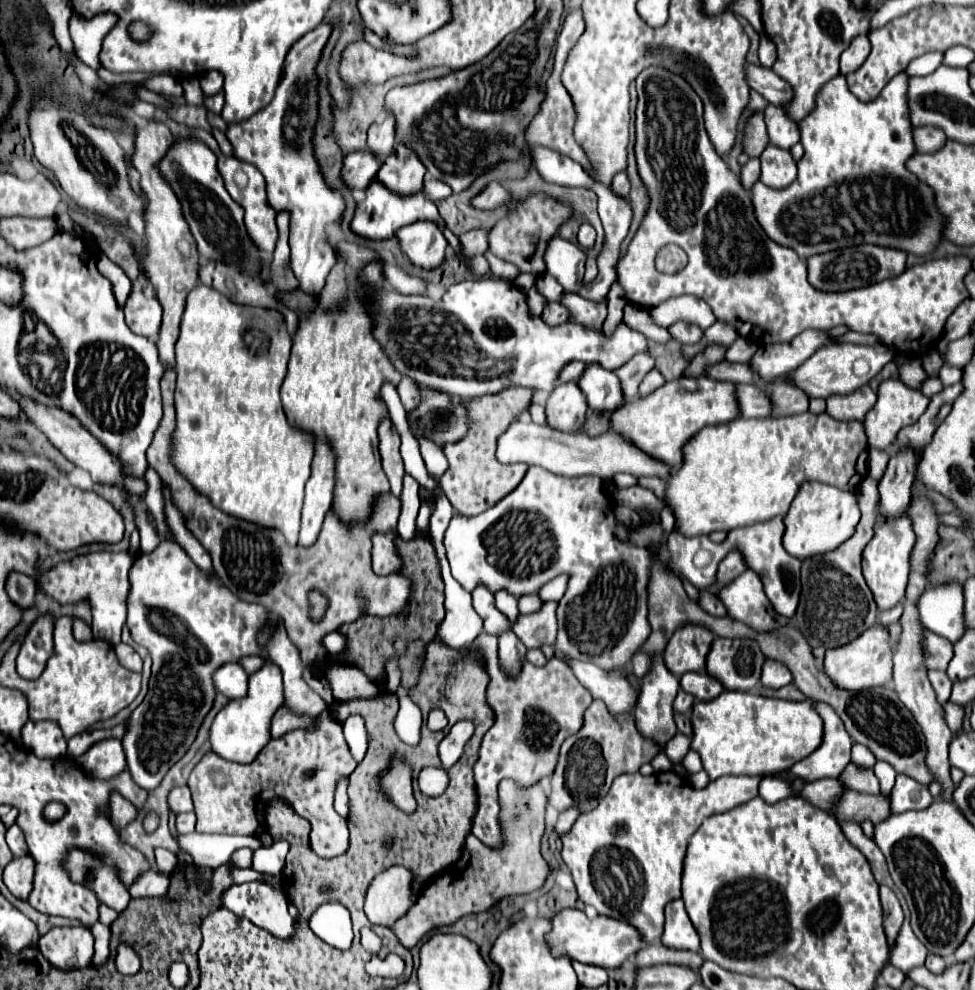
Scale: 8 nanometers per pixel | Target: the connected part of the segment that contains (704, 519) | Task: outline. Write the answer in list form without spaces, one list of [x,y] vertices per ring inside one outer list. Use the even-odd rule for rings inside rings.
[[[803,412],[775,420],[735,418],[721,426],[707,426],[687,440],[683,446],[683,462],[679,470],[671,470],[671,476],[667,478],[665,504],[675,516],[675,530],[679,530],[683,536],[701,536],[715,530],[729,532],[739,526],[751,526],[775,516],[785,516],[791,500],[805,480],[817,480],[839,490],[853,492],[863,482],[863,478],[867,478],[867,450],[863,422],[839,422],[827,412]]]

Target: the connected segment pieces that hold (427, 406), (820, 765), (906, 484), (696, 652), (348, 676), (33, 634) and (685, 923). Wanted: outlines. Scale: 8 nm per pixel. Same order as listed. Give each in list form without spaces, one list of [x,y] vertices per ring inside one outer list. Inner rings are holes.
[[[419,386],[419,396],[421,396],[421,400],[419,400],[417,408],[409,412],[409,430],[411,430],[411,434],[417,440],[419,438],[433,440],[439,448],[445,448],[447,444],[459,442],[465,436],[467,426],[471,426],[471,420],[467,416],[469,398],[455,398],[447,392],[429,390],[425,386]]]
[[[819,700],[813,702],[815,712],[823,720],[823,744],[807,756],[807,760],[799,760],[799,764],[791,766],[791,774],[797,778],[803,778],[805,782],[813,782],[819,778],[837,778],[847,762],[851,760],[851,738],[847,736],[847,730],[843,728],[843,722],[827,704],[819,704]]]
[[[893,452],[889,466],[879,480],[879,512],[883,520],[893,520],[903,516],[911,502],[911,484],[915,480],[915,452]]]
[[[695,624],[679,626],[679,630],[673,632],[673,636],[663,652],[667,668],[675,676],[683,676],[689,670],[703,672],[705,658],[707,658],[713,638],[715,638],[715,634],[709,628],[695,626]]]
[[[331,664],[325,672],[333,698],[347,702],[355,698],[371,698],[379,694],[377,684],[361,668],[343,668],[343,664]]]
[[[51,614],[39,616],[29,628],[21,652],[17,656],[17,672],[27,680],[35,680],[43,674],[49,656],[53,656],[53,628],[55,618]]]
[[[673,900],[665,908],[665,930],[661,936],[661,942],[667,944],[669,948],[679,948],[679,950],[699,950],[699,936],[695,932],[695,926],[691,924],[683,900]]]

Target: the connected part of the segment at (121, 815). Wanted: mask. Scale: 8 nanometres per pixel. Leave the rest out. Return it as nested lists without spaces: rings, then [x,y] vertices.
[[[119,794],[111,796],[111,812],[113,812],[113,824],[117,832],[125,828],[127,824],[131,824],[137,816],[137,810],[127,800],[123,800]]]

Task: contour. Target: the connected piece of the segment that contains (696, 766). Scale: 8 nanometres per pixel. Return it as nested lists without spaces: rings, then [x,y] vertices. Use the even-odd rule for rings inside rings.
[[[689,750],[689,752],[687,752],[687,756],[681,760],[681,764],[685,766],[685,770],[687,770],[689,774],[695,774],[695,772],[699,772],[699,770],[701,770],[699,754],[697,754],[697,752],[693,752],[693,750]]]

